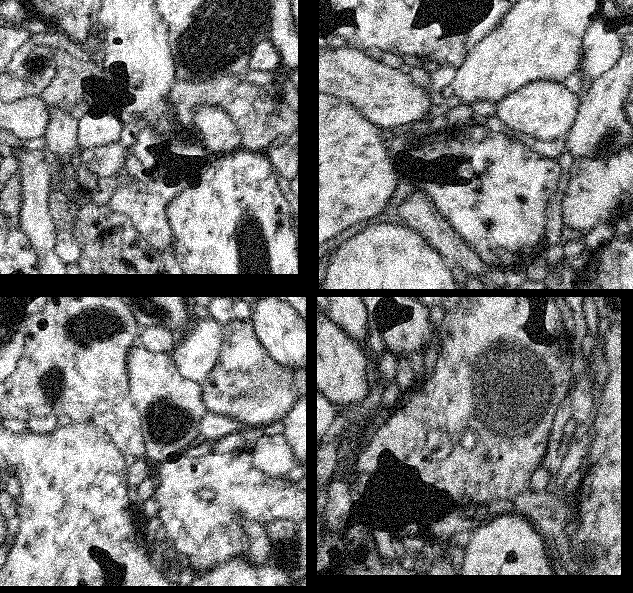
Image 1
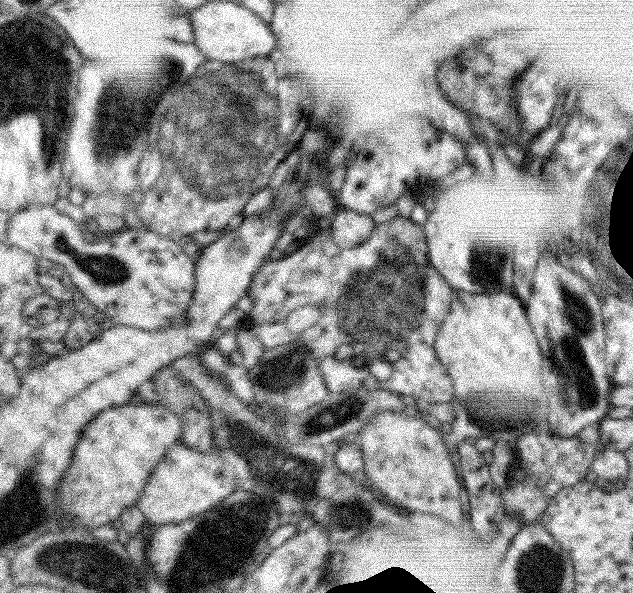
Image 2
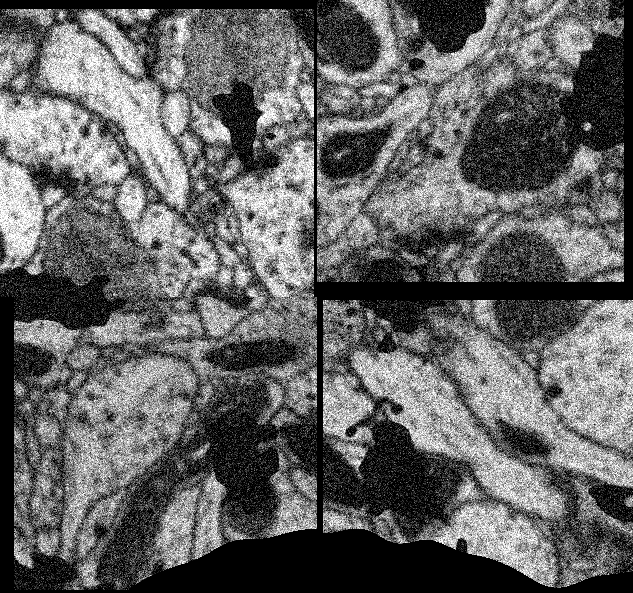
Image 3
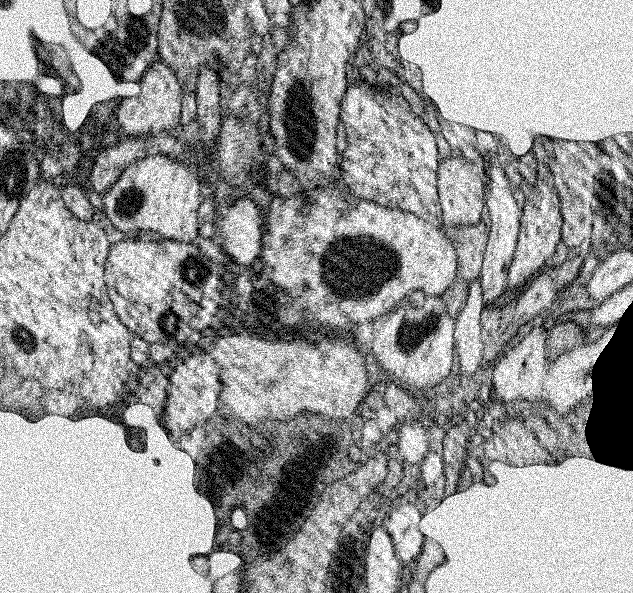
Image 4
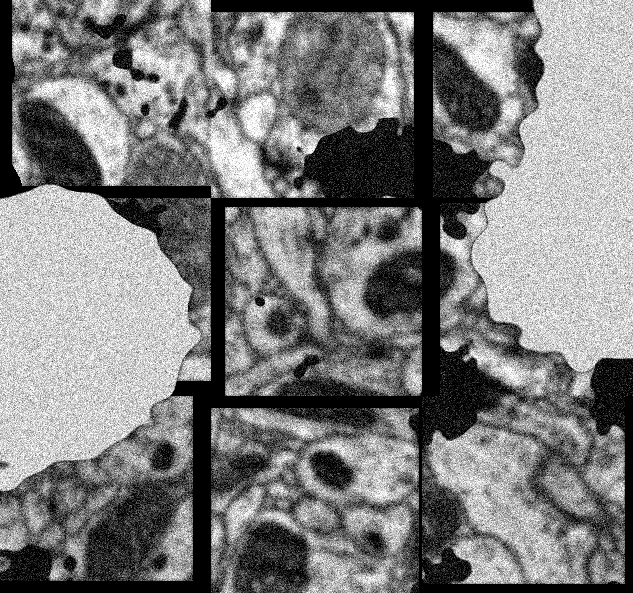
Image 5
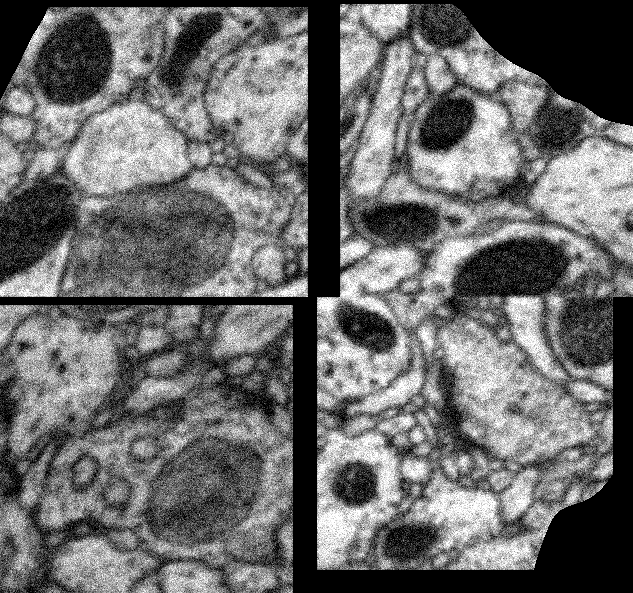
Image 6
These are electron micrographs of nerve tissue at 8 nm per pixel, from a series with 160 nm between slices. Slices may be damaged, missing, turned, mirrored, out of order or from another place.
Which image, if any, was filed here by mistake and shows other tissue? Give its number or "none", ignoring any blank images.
4

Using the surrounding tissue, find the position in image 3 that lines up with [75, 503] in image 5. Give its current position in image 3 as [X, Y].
[74, 517]

